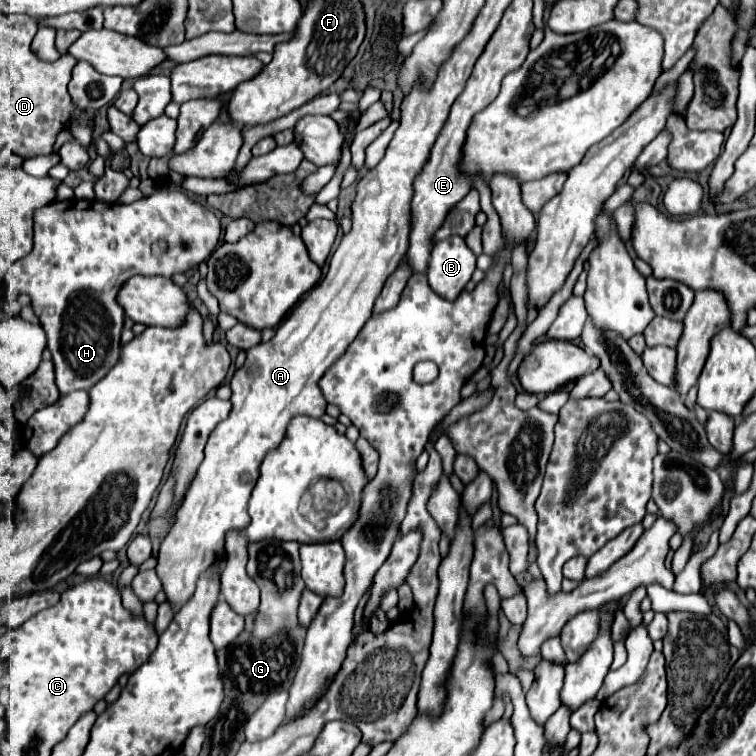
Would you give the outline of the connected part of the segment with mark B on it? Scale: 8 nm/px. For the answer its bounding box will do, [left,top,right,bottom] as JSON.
[428,235,476,301]

